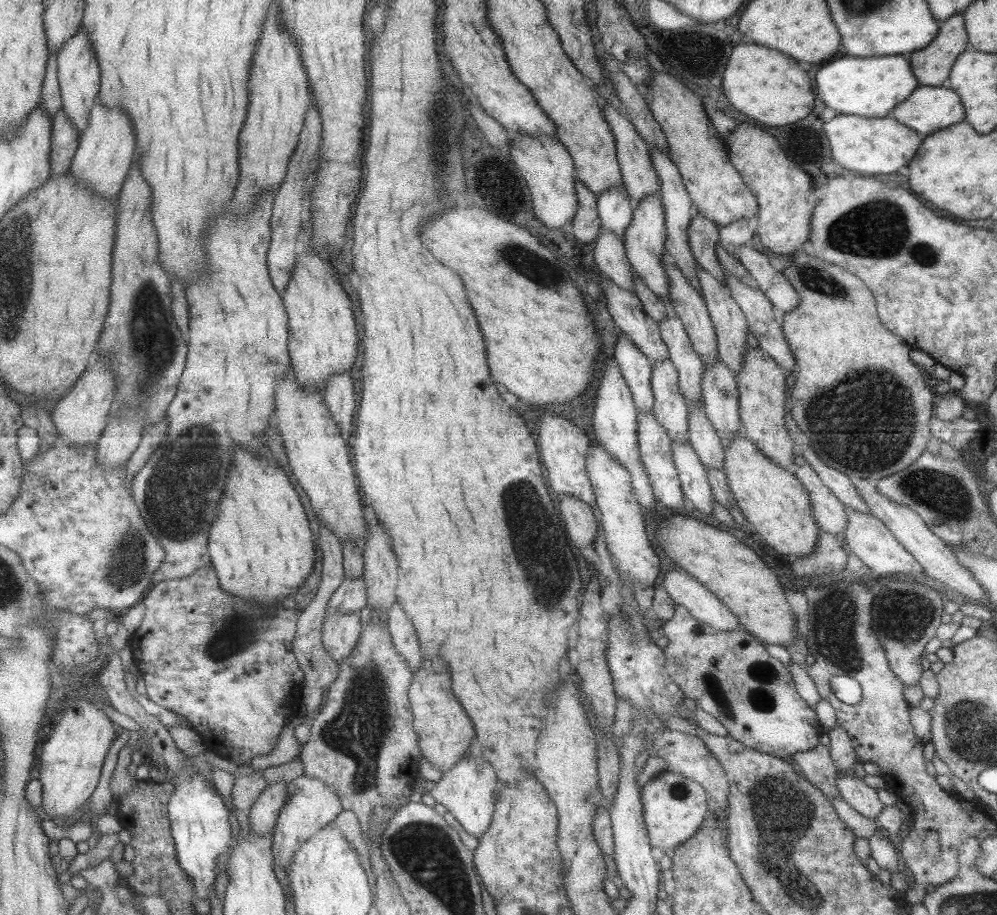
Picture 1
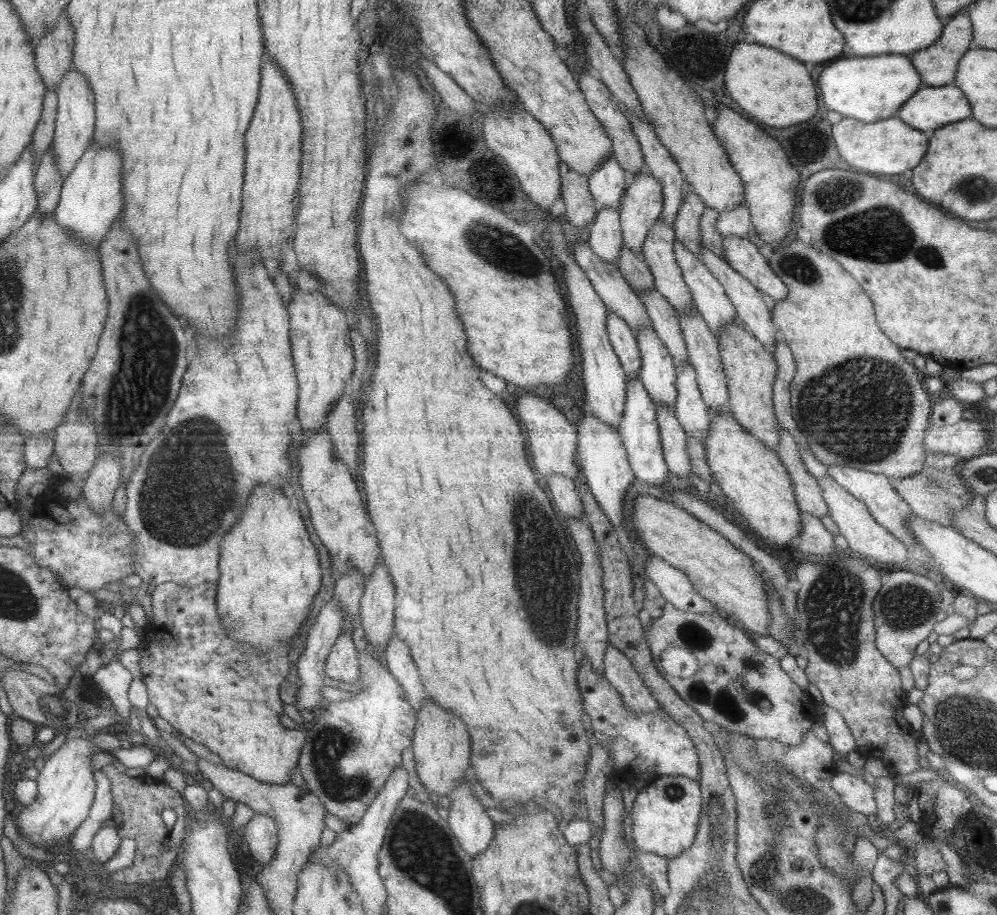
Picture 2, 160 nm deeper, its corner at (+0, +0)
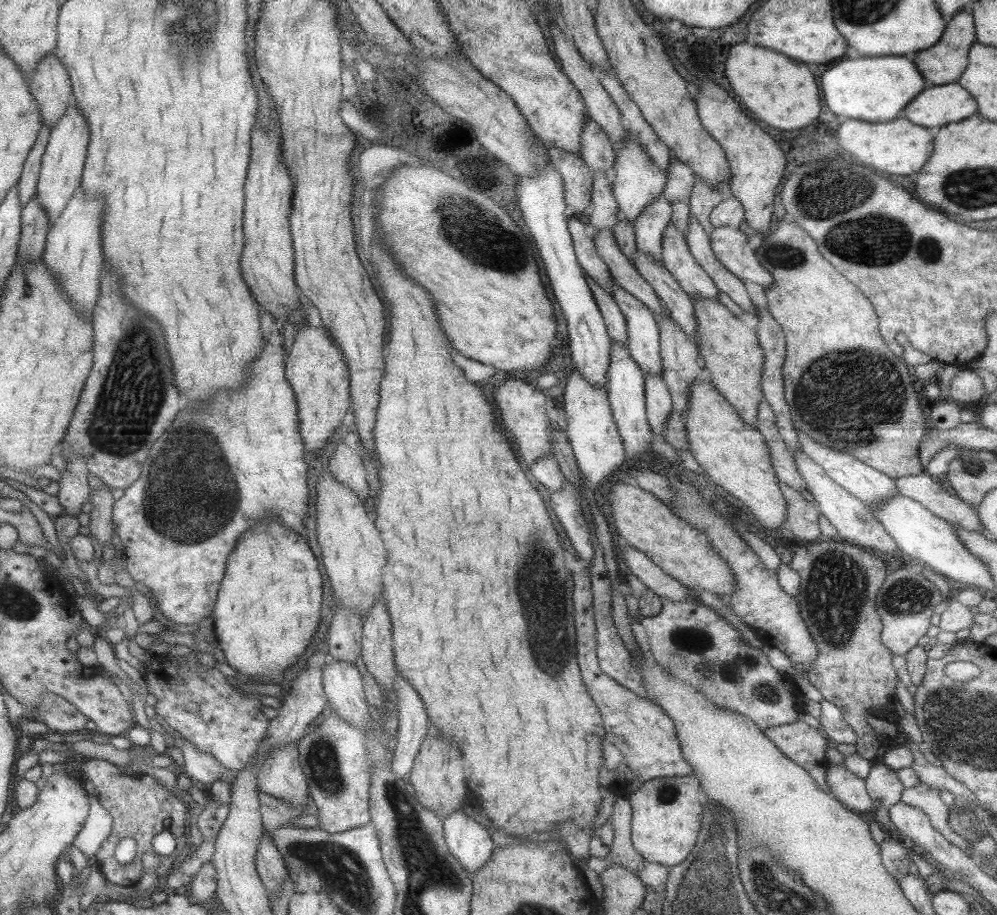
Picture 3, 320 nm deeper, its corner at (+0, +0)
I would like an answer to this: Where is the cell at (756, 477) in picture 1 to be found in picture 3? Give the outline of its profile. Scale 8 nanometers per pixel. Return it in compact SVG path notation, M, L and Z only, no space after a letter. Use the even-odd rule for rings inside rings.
M704 378L693 381L690 386L683 421L688 449L704 474L747 506L763 528L782 528L782 523L786 522L785 499L777 486L779 480L773 472L763 435L753 425L743 422L735 409Z

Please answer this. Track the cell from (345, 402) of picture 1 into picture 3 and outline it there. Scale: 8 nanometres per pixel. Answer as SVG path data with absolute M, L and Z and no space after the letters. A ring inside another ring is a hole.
M343 437L340 438L328 460L327 471L335 482L351 489L353 494L369 504L369 487L365 481L365 467L361 463L361 457L343 442Z

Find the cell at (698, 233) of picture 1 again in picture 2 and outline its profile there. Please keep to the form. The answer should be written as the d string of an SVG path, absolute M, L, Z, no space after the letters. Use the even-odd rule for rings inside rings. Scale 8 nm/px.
M685 185L683 198L676 210L672 229L674 240L679 241L687 250L690 250L697 258L700 258L700 232L699 216L706 206Z

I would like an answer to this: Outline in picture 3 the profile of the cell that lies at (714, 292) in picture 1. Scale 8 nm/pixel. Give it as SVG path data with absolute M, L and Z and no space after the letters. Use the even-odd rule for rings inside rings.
M669 221L662 232L660 262L691 297L717 300L718 288L691 256L684 235Z

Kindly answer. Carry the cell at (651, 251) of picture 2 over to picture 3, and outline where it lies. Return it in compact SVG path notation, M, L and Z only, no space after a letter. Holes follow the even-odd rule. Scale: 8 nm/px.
M661 195L643 207L632 222L636 248L660 262L662 232L670 221L672 210Z

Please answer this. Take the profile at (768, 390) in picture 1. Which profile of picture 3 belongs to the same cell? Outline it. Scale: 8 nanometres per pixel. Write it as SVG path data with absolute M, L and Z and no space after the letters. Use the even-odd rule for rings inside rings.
M689 296L689 300L692 302L691 308L693 308L693 316L696 320L694 331L695 337L697 337L696 347L701 368L707 373L707 379L713 388L717 389L717 392L735 409L742 421L752 425L756 418L757 403L763 399L759 386L763 351L757 343L755 329L745 326L718 300L691 296Z

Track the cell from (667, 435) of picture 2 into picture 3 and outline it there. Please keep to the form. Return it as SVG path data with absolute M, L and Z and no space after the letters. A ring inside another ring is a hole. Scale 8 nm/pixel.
M644 375L644 405L651 432L662 437L664 422L672 411L670 392L662 375Z

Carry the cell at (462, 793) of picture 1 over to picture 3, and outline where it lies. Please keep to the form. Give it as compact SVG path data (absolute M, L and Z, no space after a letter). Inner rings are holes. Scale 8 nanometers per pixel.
M461 810L455 811L455 813L442 820L442 833L450 856L455 858L459 866L462 866L463 870L469 875L485 866L485 863L496 850L496 845L491 841L484 825L467 817Z

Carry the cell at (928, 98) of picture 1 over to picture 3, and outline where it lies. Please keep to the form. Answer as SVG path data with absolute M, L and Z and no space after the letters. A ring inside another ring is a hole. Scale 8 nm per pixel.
M953 82L945 85L928 85L917 95L915 100L910 100L907 103L907 108L902 112L903 114L900 116L912 124L925 127L932 135L935 135L942 126L951 122L960 122L976 114L977 103L967 90Z

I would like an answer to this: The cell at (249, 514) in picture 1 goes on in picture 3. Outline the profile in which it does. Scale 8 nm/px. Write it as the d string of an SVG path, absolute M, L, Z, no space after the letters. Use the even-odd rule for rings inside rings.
M274 516L262 518L251 532L245 532L239 538L225 563L211 616L214 638L233 671L253 680L280 677L281 681L283 673L305 654L311 636L322 620L321 574L317 565L316 557L304 538L283 527Z

